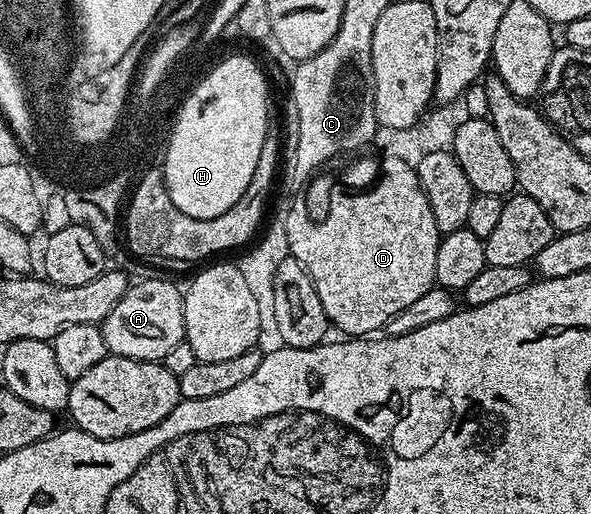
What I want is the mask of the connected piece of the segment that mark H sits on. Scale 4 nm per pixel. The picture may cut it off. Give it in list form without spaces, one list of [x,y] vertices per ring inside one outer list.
[[[232,57],[232,61],[219,65],[206,79],[199,81],[197,95],[183,105],[181,120],[175,121],[174,146],[167,153],[167,191],[173,191],[173,201],[187,217],[210,219],[227,213],[243,189],[251,185],[255,165],[259,165],[259,153],[263,153],[263,141],[271,112],[269,112],[269,87],[265,84],[266,72],[262,68],[253,71],[253,64],[245,63],[243,57]]]

